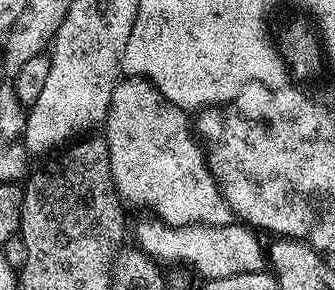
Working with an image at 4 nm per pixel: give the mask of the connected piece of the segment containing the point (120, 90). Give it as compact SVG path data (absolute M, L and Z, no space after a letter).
M125 76L113 87L109 109L103 121L103 135L109 147L109 169L117 187L117 195L126 205L150 208L152 215L172 228L188 224L220 226L234 223L229 203L221 197L217 179L209 173L205 154L194 129L188 111L175 102L163 98L157 87L143 76Z

